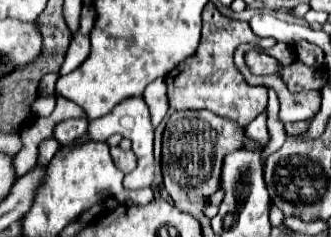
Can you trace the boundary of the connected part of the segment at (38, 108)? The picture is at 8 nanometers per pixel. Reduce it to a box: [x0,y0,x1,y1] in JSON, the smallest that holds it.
[29,95,55,117]

